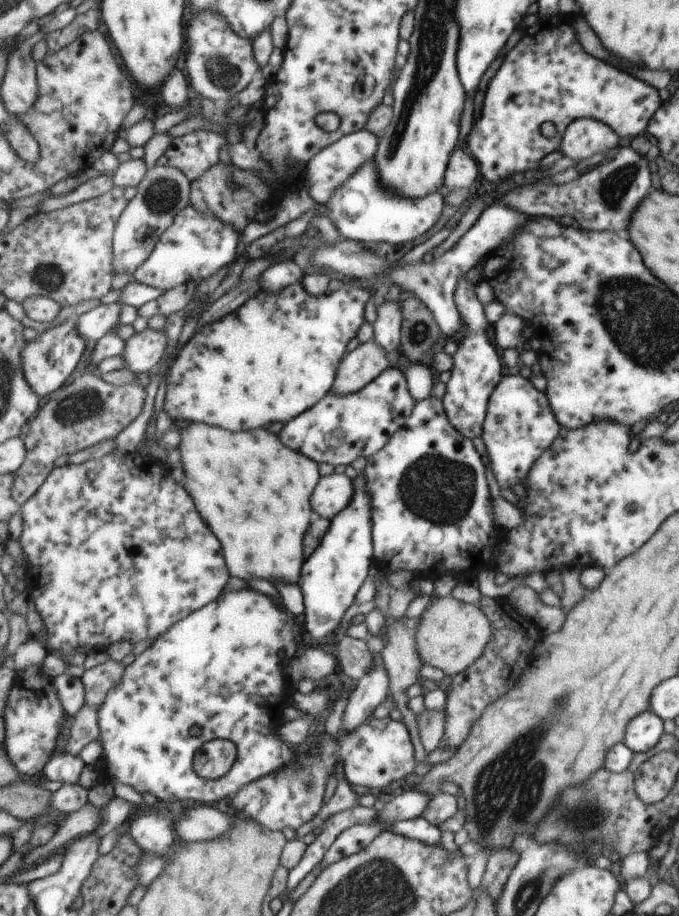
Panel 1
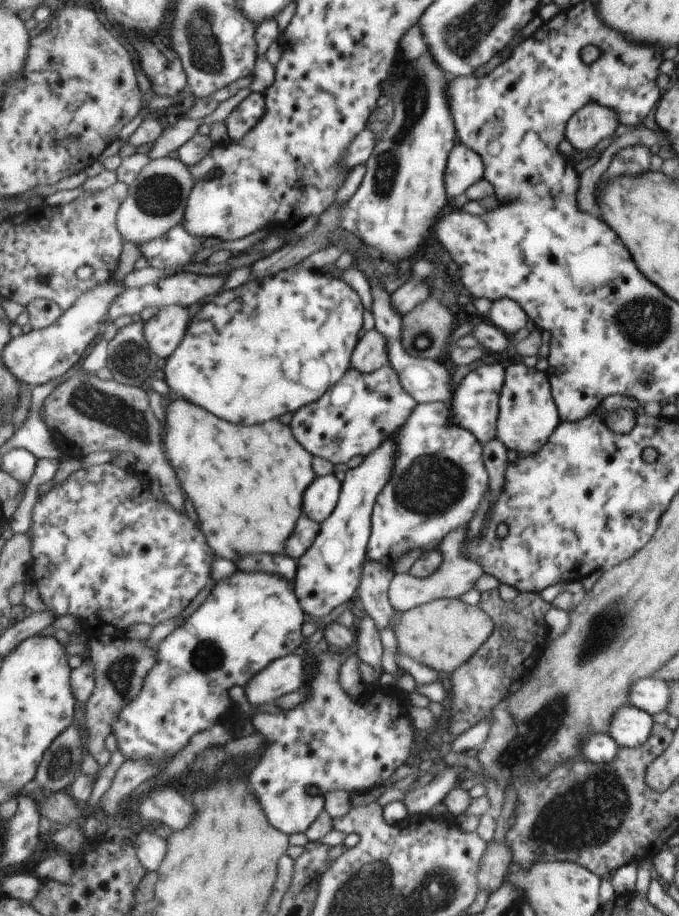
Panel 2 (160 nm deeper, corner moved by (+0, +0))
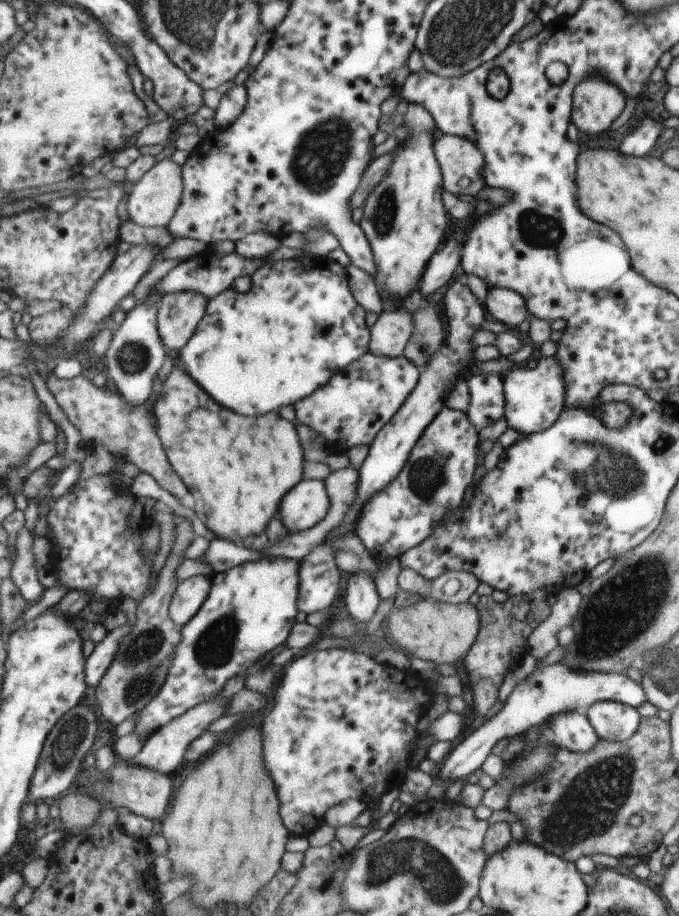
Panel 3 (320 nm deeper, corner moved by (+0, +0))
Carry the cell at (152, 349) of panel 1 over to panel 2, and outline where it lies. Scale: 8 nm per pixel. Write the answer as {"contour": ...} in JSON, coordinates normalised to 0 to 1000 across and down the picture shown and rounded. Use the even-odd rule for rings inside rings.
{"contour":[[[243,334],[237,342],[214,353],[214,371],[234,391],[246,393],[265,380],[284,348],[272,334]]]}

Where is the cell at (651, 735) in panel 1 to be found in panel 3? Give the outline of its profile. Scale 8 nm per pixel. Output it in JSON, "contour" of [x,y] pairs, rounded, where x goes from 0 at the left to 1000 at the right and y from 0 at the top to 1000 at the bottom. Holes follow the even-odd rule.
{"contour":[[[904,765],[870,769],[862,784],[882,807],[920,809],[943,794],[944,782],[929,771]]]}

